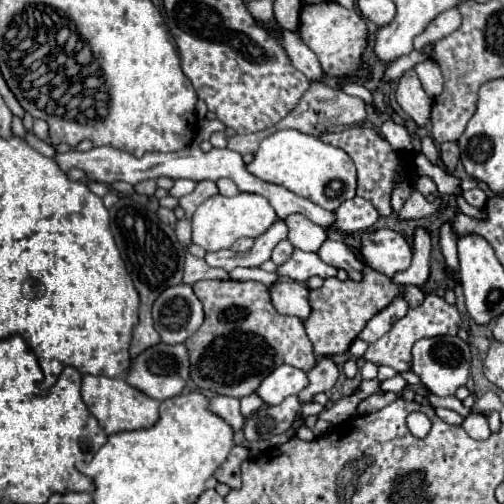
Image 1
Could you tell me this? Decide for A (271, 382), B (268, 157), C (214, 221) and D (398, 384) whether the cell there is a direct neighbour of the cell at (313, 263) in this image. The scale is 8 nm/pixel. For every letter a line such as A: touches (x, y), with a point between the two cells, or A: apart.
A: apart
B: apart
C: apart
D: apart

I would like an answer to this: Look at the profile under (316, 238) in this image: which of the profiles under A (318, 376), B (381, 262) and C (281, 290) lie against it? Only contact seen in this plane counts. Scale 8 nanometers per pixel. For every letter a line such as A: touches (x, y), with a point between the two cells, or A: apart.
A: apart
B: apart
C: apart

